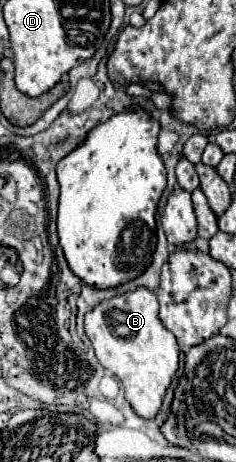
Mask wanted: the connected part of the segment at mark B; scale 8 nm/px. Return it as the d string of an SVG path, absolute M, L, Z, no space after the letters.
M137 288L135 292L101 302L85 316L85 332L93 344L99 364L121 380L125 398L135 414L147 420L155 418L167 388L179 370L181 352L173 332L159 320L159 302L155 292Z

